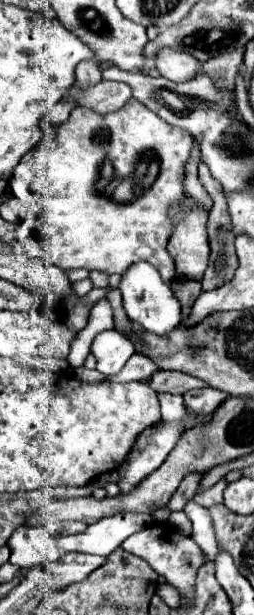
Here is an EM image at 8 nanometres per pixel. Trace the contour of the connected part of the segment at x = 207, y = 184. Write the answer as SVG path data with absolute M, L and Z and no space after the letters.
M202 160L198 164L198 177L214 201L208 225L212 255L210 265L202 277L202 289L210 291L222 287L222 283L234 277L234 271L238 269L238 257L234 251L234 235L230 233L230 215L226 213L226 199L222 195L222 187Z

